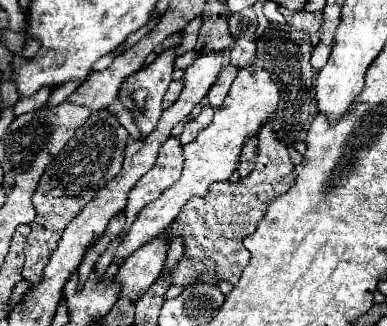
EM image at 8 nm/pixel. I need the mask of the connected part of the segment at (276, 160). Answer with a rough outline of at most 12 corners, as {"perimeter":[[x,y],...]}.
{"perimeter":[[273,123],[251,175],[193,197],[171,237],[173,283],[237,285],[269,203],[293,163]]}

